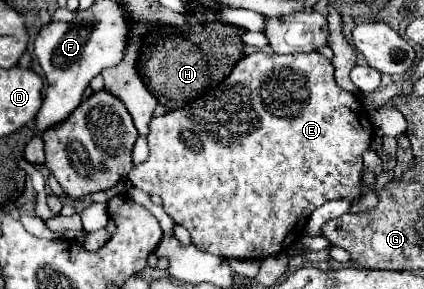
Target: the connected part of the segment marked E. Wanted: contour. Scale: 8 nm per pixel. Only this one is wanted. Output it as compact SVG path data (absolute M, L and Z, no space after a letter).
M252 52L252 54L244 54L234 64L232 72L220 84L208 88L200 98L194 98L184 108L178 108L178 110L172 110L164 116L152 118L150 134L148 134L148 148L150 148L148 160L140 166L134 166L128 172L128 180L132 182L132 186L136 186L148 194L158 194L164 202L166 214L174 222L186 226L192 236L192 242L200 242L200 246L204 246L204 250L208 250L210 254L216 254L222 258L240 258L240 260L268 258L272 254L284 252L288 246L298 242L298 238L304 232L306 220L318 206L322 206L328 200L346 200L346 198L356 198L356 194L360 194L362 154L368 150L372 134L374 134L374 126L370 122L366 108L354 94L336 86L334 70L332 70L332 64L328 58L324 58L318 52L290 54L290 56Z

